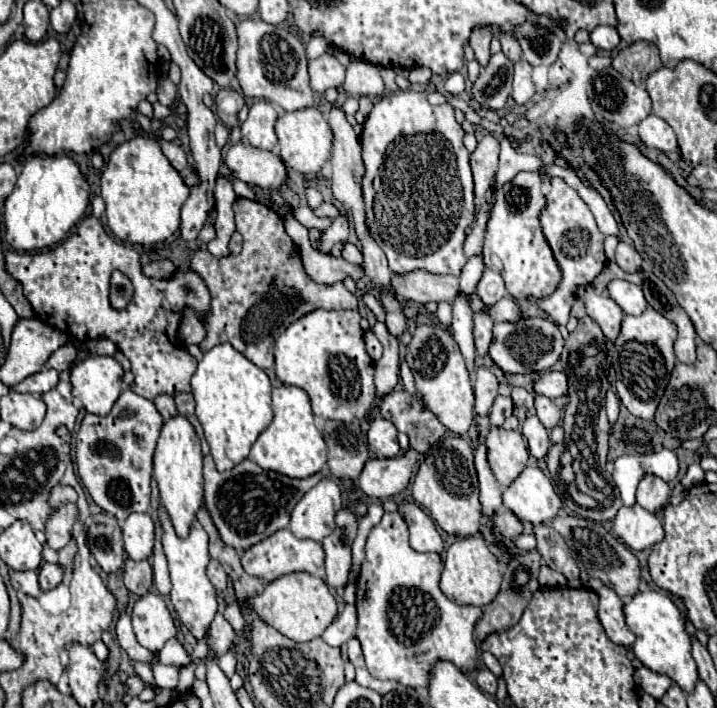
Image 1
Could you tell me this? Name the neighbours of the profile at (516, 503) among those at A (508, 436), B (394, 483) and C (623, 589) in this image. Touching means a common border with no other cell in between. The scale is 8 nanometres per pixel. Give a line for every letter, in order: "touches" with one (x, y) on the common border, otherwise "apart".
A: touches (516, 476)
B: apart
C: touches (555, 515)

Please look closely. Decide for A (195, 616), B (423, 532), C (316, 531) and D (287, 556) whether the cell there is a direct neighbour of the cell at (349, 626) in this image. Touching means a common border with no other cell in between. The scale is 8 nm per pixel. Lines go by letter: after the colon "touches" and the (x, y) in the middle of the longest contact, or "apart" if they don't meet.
A: apart
B: apart
C: apart
D: apart

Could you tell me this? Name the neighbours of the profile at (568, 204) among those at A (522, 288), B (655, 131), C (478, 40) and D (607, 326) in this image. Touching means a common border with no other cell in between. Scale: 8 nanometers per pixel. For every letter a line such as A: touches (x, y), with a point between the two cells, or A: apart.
A: touches (552, 253)
B: apart
C: apart
D: touches (580, 286)

